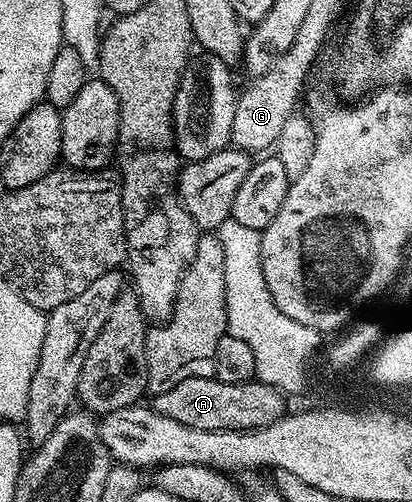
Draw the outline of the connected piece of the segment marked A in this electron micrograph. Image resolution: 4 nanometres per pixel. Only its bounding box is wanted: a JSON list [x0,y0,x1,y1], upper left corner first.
[152,377,284,430]

